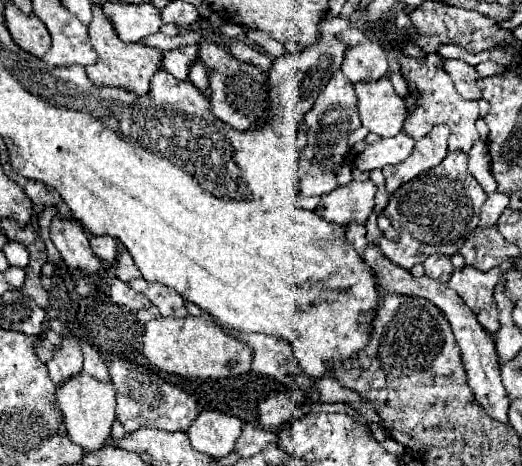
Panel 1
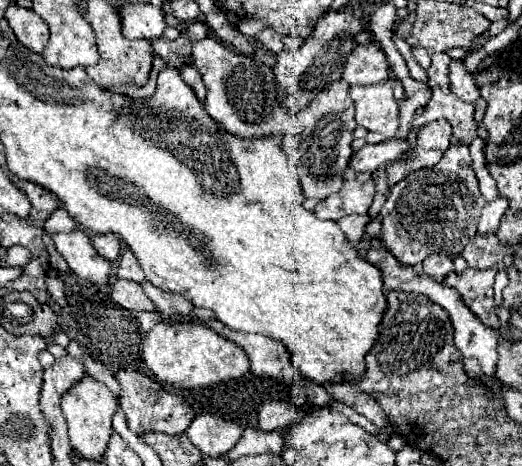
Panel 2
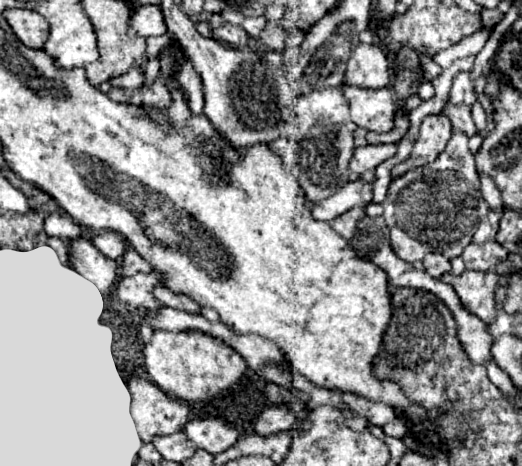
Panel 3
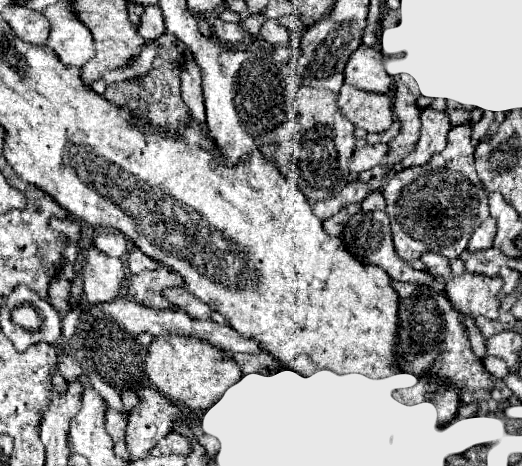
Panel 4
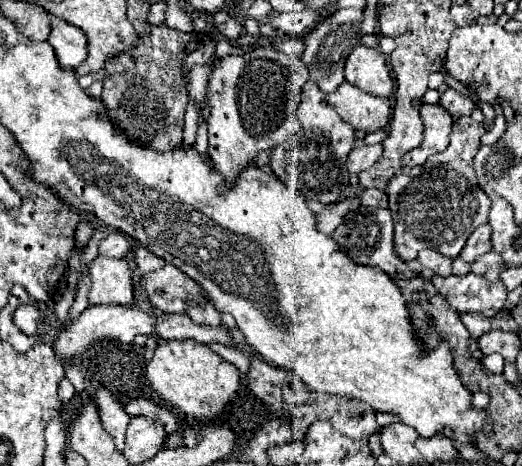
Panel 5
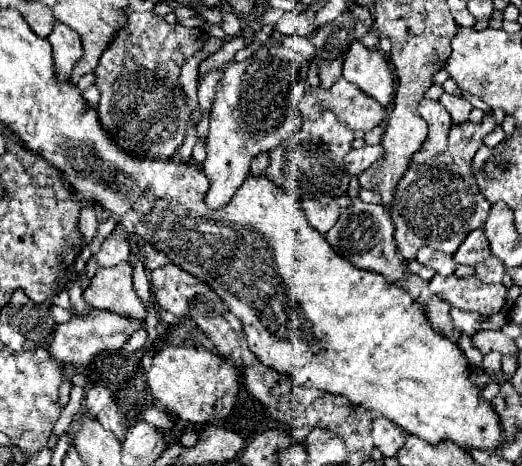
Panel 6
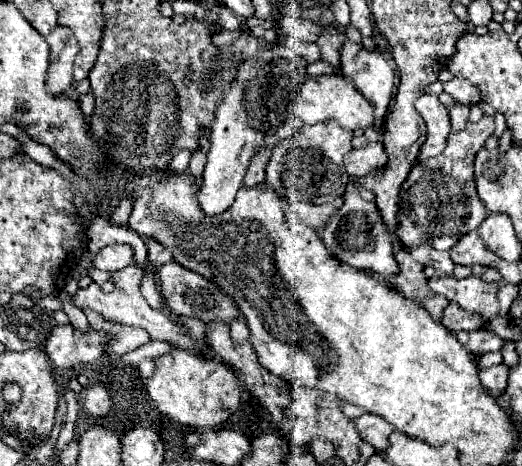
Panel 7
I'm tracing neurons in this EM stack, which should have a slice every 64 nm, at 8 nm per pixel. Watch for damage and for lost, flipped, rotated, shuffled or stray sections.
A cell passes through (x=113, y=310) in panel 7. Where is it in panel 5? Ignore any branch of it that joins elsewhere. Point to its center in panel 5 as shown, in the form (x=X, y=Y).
(x=111, y=280)

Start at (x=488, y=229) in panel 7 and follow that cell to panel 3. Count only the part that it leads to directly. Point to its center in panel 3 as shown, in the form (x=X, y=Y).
(x=521, y=235)

